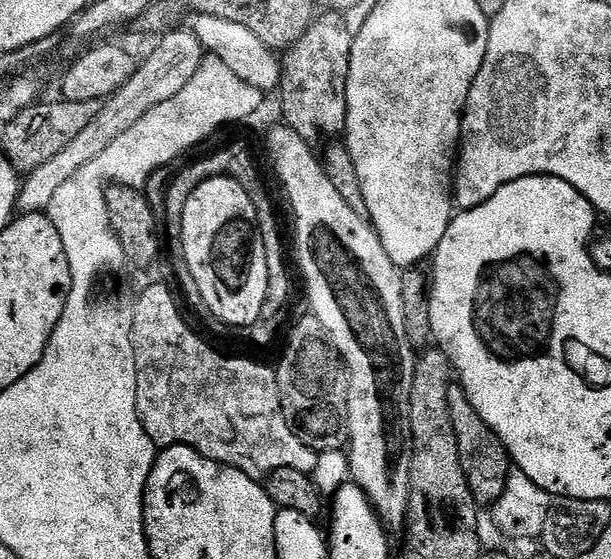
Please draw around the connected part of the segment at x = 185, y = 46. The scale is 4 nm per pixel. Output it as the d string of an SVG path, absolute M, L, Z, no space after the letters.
M189 30L183 32L168 31L158 37L159 45L148 54L136 67L135 72L113 95L102 101L97 118L77 134L58 154L53 154L49 162L37 166L37 170L26 173L19 185L20 213L39 212L46 213L49 202L53 200L53 194L62 184L74 178L89 162L96 160L129 126L133 126L153 110L153 106L161 106L161 102L169 102L185 86L189 86L189 78L197 74L205 55L201 42Z

